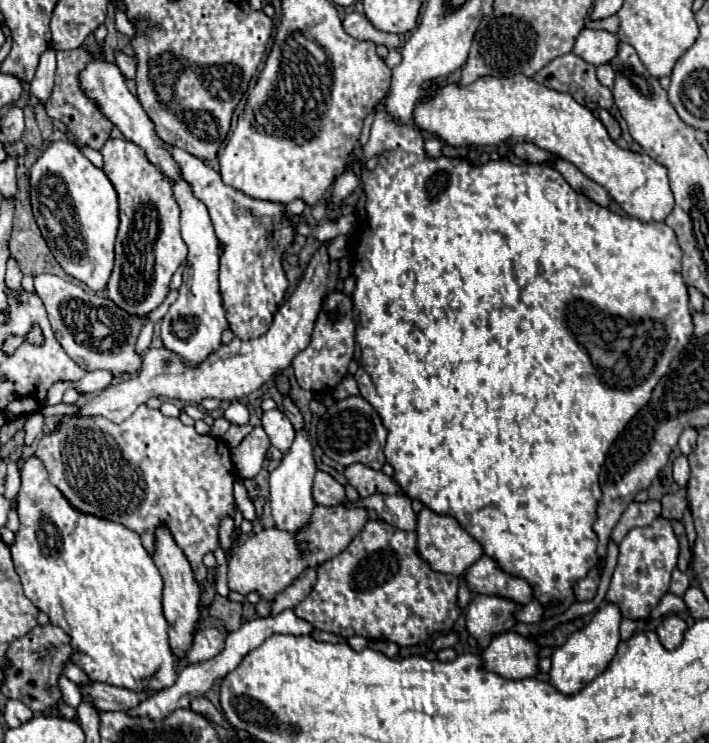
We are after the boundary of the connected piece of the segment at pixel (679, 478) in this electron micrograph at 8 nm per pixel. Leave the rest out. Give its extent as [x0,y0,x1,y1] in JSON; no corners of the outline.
[674,455,690,487]

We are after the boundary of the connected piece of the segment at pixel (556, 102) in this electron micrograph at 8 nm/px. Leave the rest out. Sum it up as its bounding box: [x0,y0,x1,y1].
[414,75,674,223]

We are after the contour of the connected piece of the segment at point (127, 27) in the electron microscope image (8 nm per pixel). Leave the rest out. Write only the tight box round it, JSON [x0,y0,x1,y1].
[116,11,136,37]

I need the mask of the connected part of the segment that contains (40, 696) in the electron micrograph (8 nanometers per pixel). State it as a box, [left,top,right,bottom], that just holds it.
[2,625,70,713]

